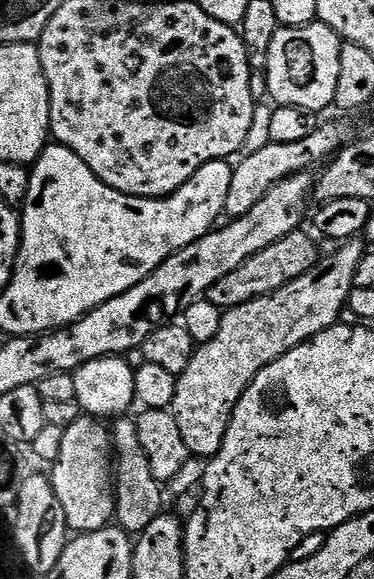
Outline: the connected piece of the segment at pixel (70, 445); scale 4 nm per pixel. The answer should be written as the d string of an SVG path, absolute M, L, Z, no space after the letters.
M81 415L73 425L64 428L61 454L52 466L51 480L72 532L97 532L114 518L115 500L110 483L112 463L110 430L100 420Z

